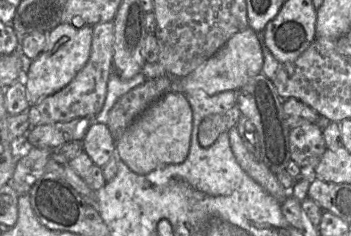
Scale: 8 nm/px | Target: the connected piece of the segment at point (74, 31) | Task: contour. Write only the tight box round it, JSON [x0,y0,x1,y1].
[25,23,92,106]

